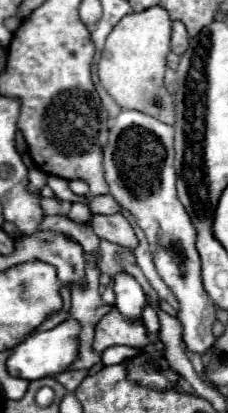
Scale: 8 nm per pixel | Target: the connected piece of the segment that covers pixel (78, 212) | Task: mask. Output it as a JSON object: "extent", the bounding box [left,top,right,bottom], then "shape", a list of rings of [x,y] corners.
{"extent":[67,203,91,223],"shape":[[[73,203],[73,207],[71,207],[71,211],[69,211],[69,215],[67,215],[69,219],[73,219],[73,221],[81,221],[81,223],[85,223],[85,221],[89,221],[89,217],[91,217],[91,211],[89,211],[89,207],[85,205],[85,203]]]}

